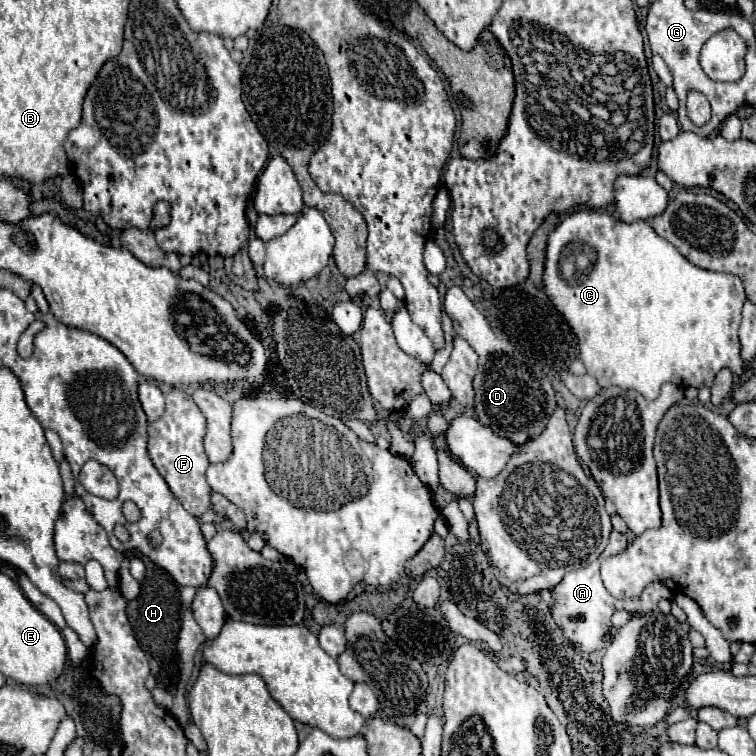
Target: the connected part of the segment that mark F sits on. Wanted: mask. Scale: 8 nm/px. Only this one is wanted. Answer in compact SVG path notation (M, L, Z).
M171 388L169 392L165 392L165 414L159 420L149 422L147 426L149 434L147 452L153 466L165 478L173 496L195 518L211 510L211 486L205 480L205 470L209 466L203 448L205 432L207 432L207 420L203 420L203 412L199 412L199 406L181 388Z

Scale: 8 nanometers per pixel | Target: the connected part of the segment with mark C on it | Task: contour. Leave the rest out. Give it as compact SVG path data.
M577 210L577 212L569 214L549 234L543 282L545 282L545 292L547 292L549 300L563 314L563 318L569 322L569 326L573 328L573 332L579 338L579 352L581 352L581 360L583 360L583 364L587 368L587 374L597 378L597 382L603 388L607 388L607 386L633 388L633 390L641 392L647 400L655 400L659 396L661 384L665 384L665 382L673 382L673 384L677 384L681 388L685 388L685 386L701 388L701 386L711 386L715 374L721 368L729 368L735 376L743 376L745 374L747 366L741 360L741 346L739 346L739 338L737 338L737 330L739 330L739 324L741 324L741 306L745 302L743 282L735 274L711 272L711 270L703 270L703 268L691 264L689 260L685 260L679 254L679 250L673 244L669 244L667 240L657 236L649 222L639 220L639 222L633 222L633 224L625 224L619 218L615 218L613 214L597 212L597 210Z

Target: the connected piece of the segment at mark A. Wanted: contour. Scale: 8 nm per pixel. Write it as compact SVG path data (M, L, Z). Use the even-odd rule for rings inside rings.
M613 530L613 532L611 532L611 540L609 540L605 552L603 552L595 562L591 562L587 568L569 572L569 574L563 578L563 582L551 592L551 594L555 596L555 606L553 606L553 610L551 610L555 622L557 622L559 628L563 630L565 638L567 638L569 642L573 642L573 644L575 644L577 648L581 648L581 650L593 652L593 650L599 650L599 648L603 646L603 636L605 636L607 632L611 632L609 618L611 618L611 614L613 614L615 610L629 610L629 612L635 614L635 612L641 612L637 604L657 604L661 598L671 598L671 590L669 590L667 586L659 584L659 582L649 584L635 600L619 600L619 598L611 596L611 594L605 590L605 586L603 586L603 582L601 582L601 576L599 576L599 564L601 564L601 560L623 552L623 548L627 548L627 536ZM577 614L583 614L585 620L575 622L573 618L575 618Z

